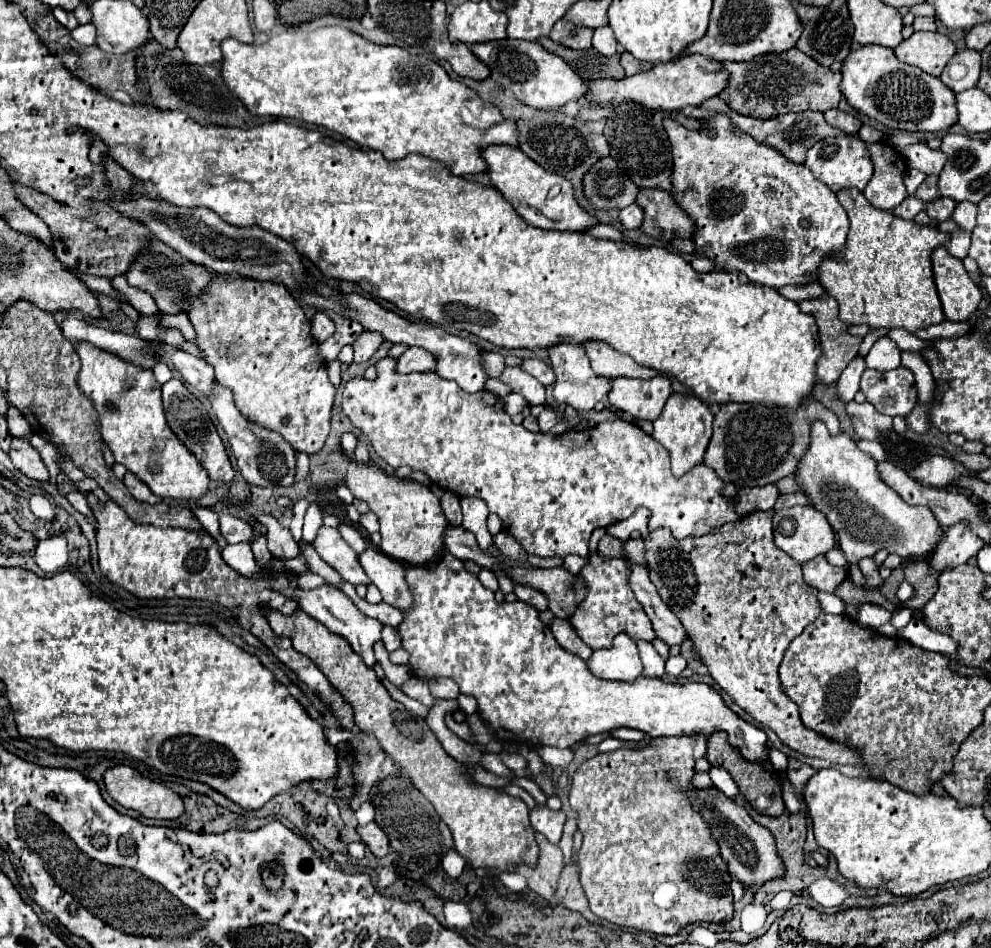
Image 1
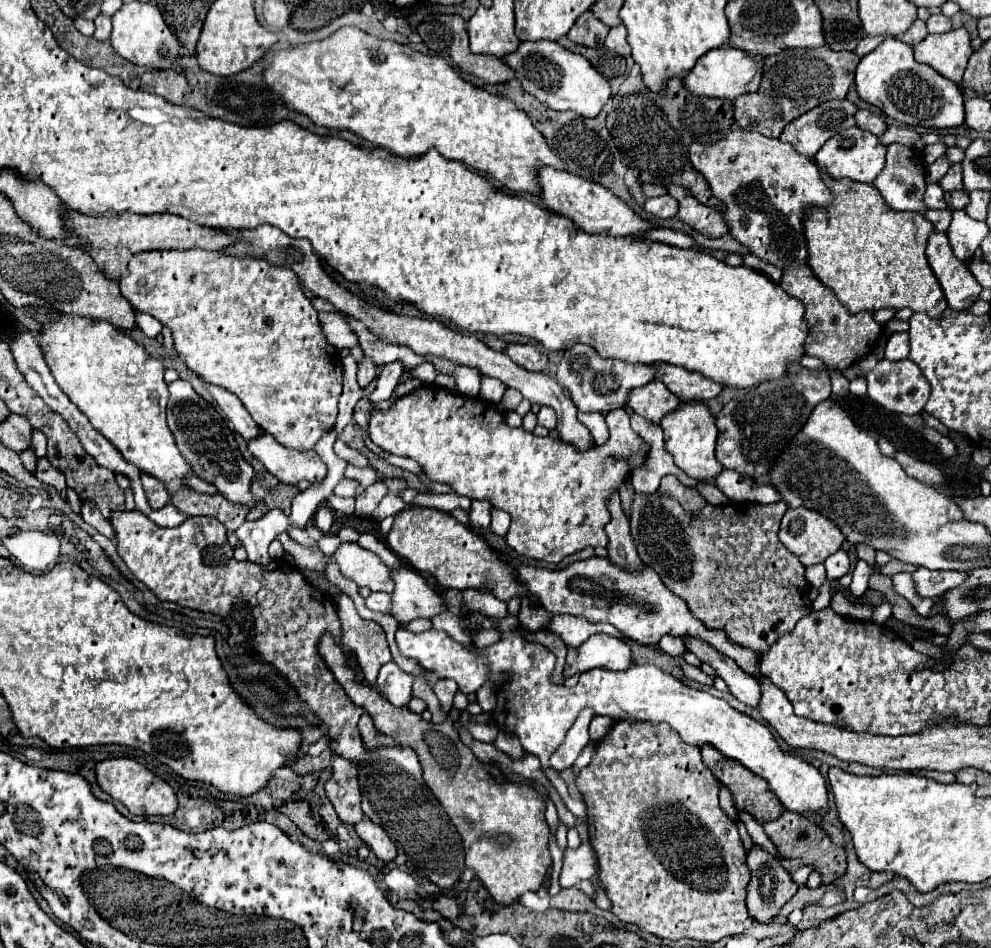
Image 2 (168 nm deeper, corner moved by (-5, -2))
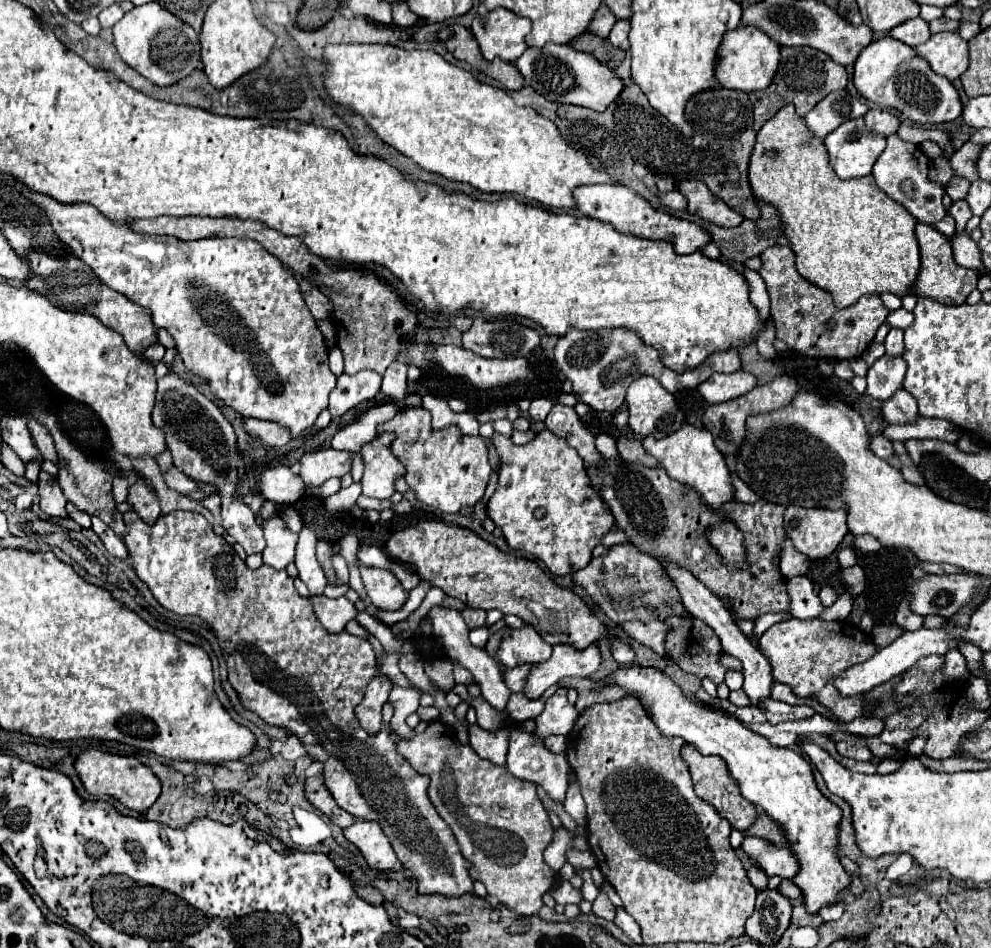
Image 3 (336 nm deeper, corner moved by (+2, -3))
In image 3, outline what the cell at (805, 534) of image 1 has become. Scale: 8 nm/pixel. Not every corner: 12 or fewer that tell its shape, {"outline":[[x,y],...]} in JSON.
{"outline":[[788,506],[784,526],[810,560],[846,536],[846,510]]}

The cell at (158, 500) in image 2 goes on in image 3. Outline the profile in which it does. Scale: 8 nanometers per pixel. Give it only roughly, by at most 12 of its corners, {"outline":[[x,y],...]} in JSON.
{"outline":[[142,482],[128,488],[126,502],[148,522],[158,520],[158,496]]}

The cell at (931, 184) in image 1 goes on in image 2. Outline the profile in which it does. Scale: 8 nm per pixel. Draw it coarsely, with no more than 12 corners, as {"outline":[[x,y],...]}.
{"outline":[[961,165],[939,181],[943,191],[961,189]]}

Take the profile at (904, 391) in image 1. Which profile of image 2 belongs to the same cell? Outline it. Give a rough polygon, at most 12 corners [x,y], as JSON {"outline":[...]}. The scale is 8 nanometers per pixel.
{"outline":[[881,359],[867,395],[891,413],[921,413],[929,389],[909,359]]}

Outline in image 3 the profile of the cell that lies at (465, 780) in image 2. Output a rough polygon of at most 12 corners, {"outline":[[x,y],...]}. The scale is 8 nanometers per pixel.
{"outline":[[442,722],[398,742],[470,876],[522,916],[556,872],[536,784]]}

